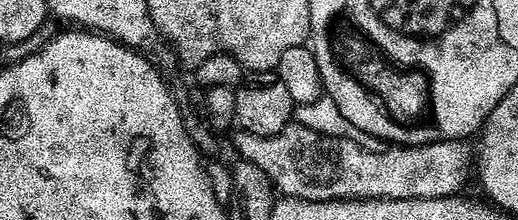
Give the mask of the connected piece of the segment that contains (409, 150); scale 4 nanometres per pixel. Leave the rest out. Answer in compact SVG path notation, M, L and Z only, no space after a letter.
M295 122L273 136L245 131L239 135L236 140L239 159L254 162L254 166L270 178L277 193L299 200L442 198L457 195L474 172L474 148L467 139L388 146L371 152L352 140L325 136L323 132Z

